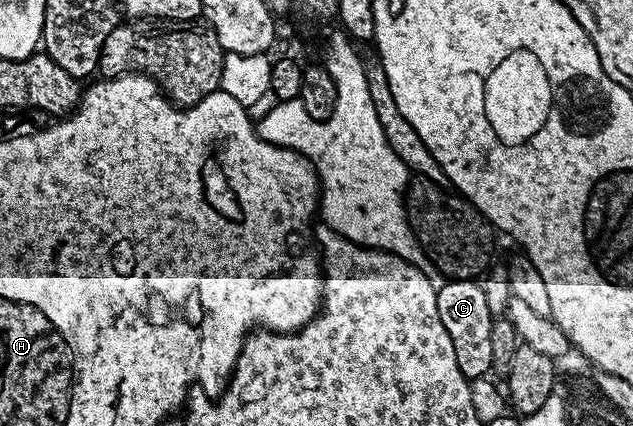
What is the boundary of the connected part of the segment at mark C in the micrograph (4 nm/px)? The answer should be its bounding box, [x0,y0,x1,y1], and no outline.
[437,279,494,380]

